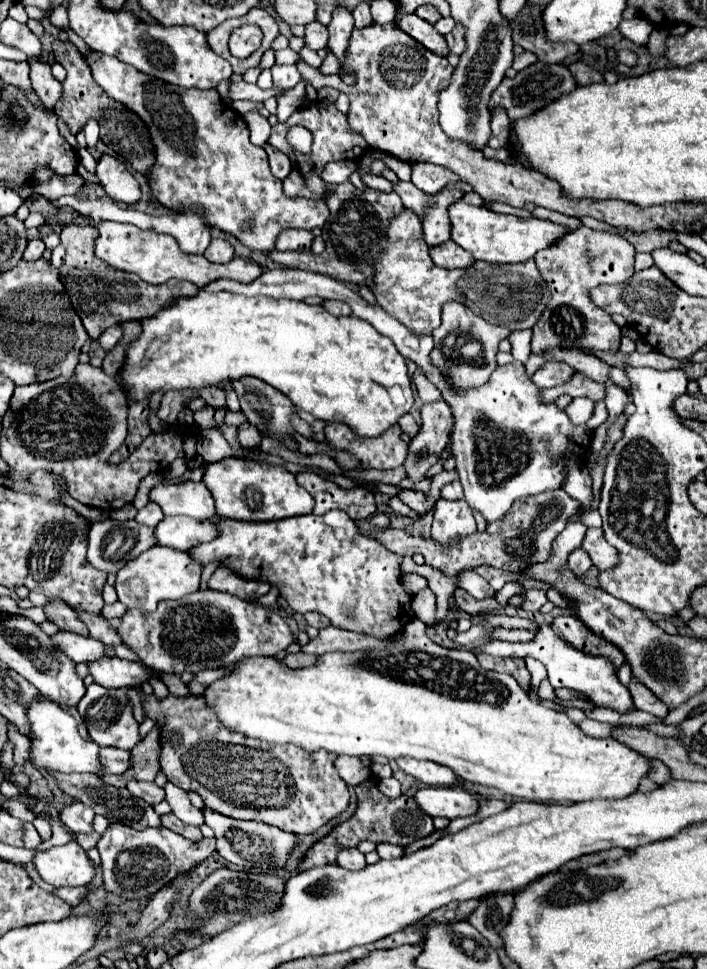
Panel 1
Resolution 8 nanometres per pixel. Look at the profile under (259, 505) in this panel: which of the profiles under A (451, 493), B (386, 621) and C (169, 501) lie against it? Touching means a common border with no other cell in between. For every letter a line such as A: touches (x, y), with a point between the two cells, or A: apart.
A: apart
B: touches (262, 520)
C: touches (211, 495)

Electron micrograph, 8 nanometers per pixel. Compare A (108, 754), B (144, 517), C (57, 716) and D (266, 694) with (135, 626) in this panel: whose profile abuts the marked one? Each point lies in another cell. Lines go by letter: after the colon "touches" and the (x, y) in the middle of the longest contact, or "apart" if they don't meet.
A: apart
B: apart
C: apart
D: touches (251, 655)

